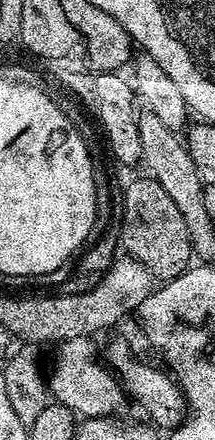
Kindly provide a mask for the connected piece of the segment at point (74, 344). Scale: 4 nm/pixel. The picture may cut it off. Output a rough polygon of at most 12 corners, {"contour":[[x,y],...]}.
{"contour":[[91,337],[58,344],[49,395],[83,419],[120,414],[125,392]]}

